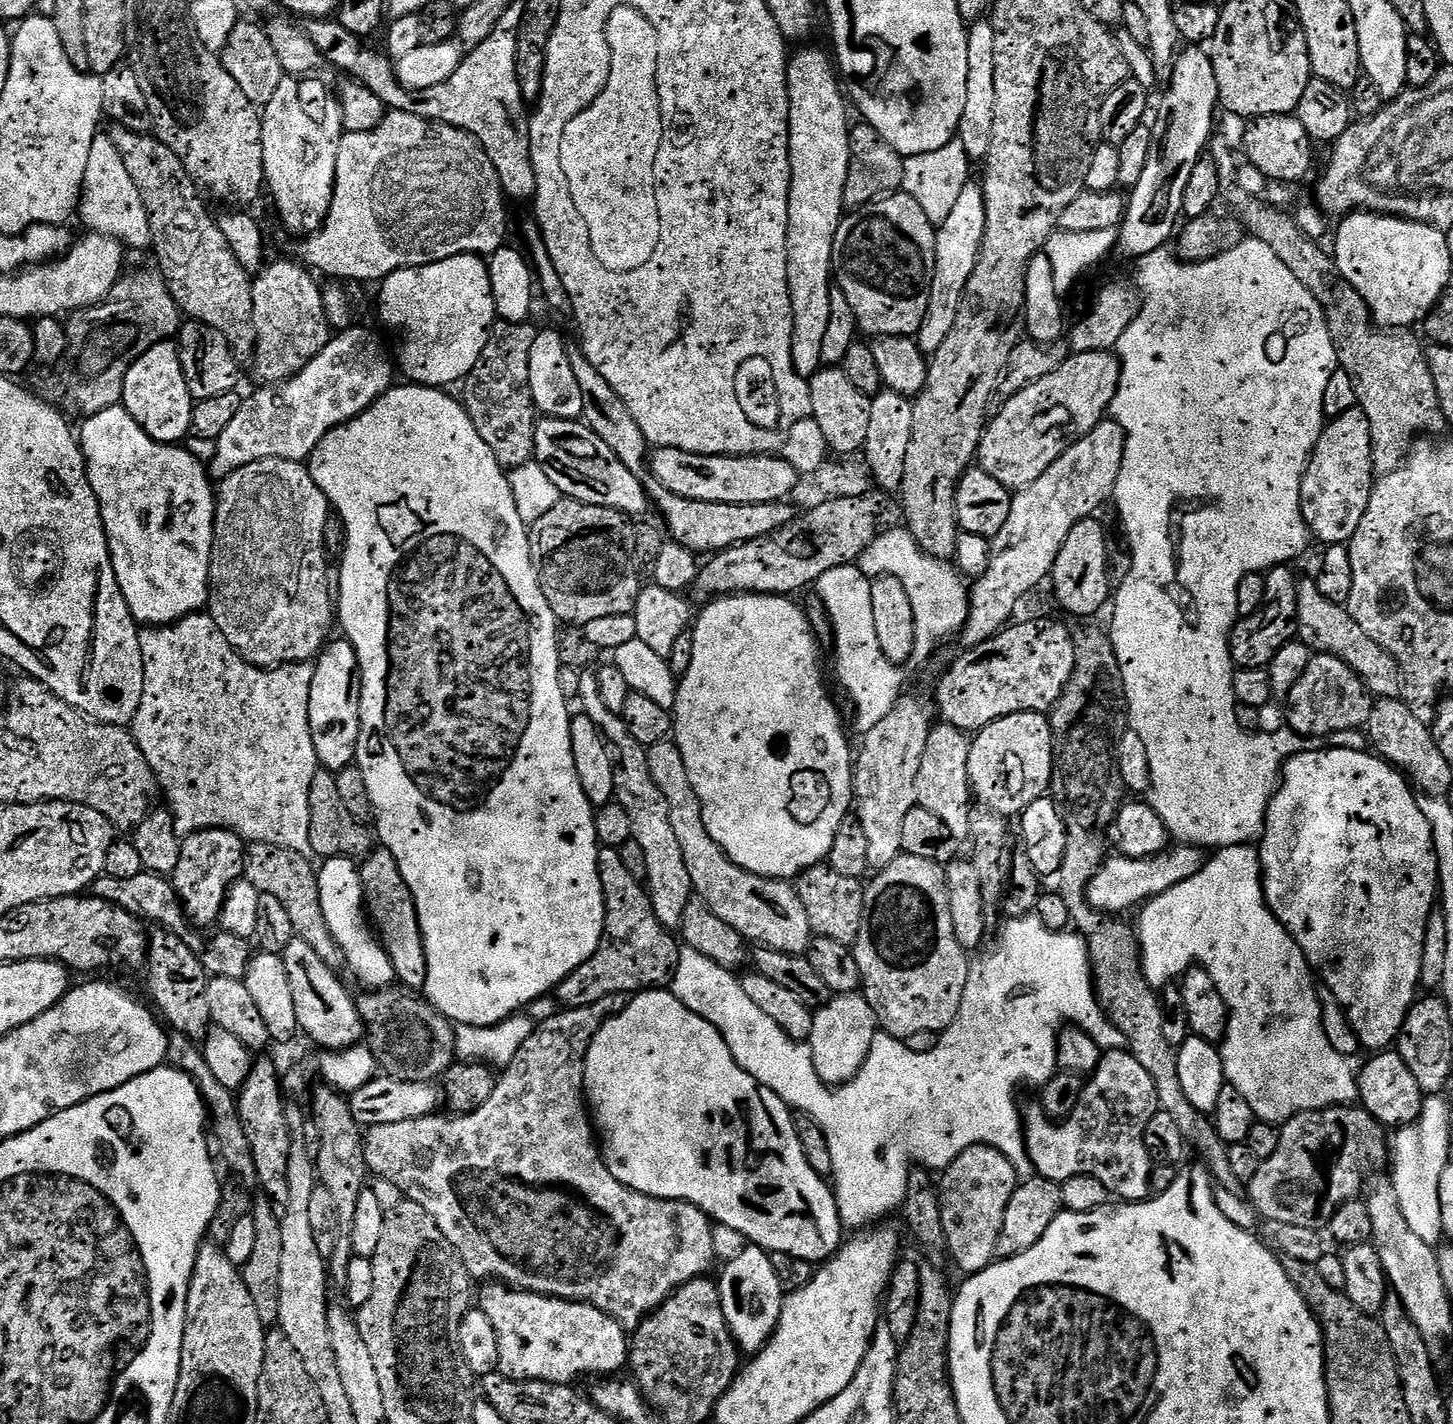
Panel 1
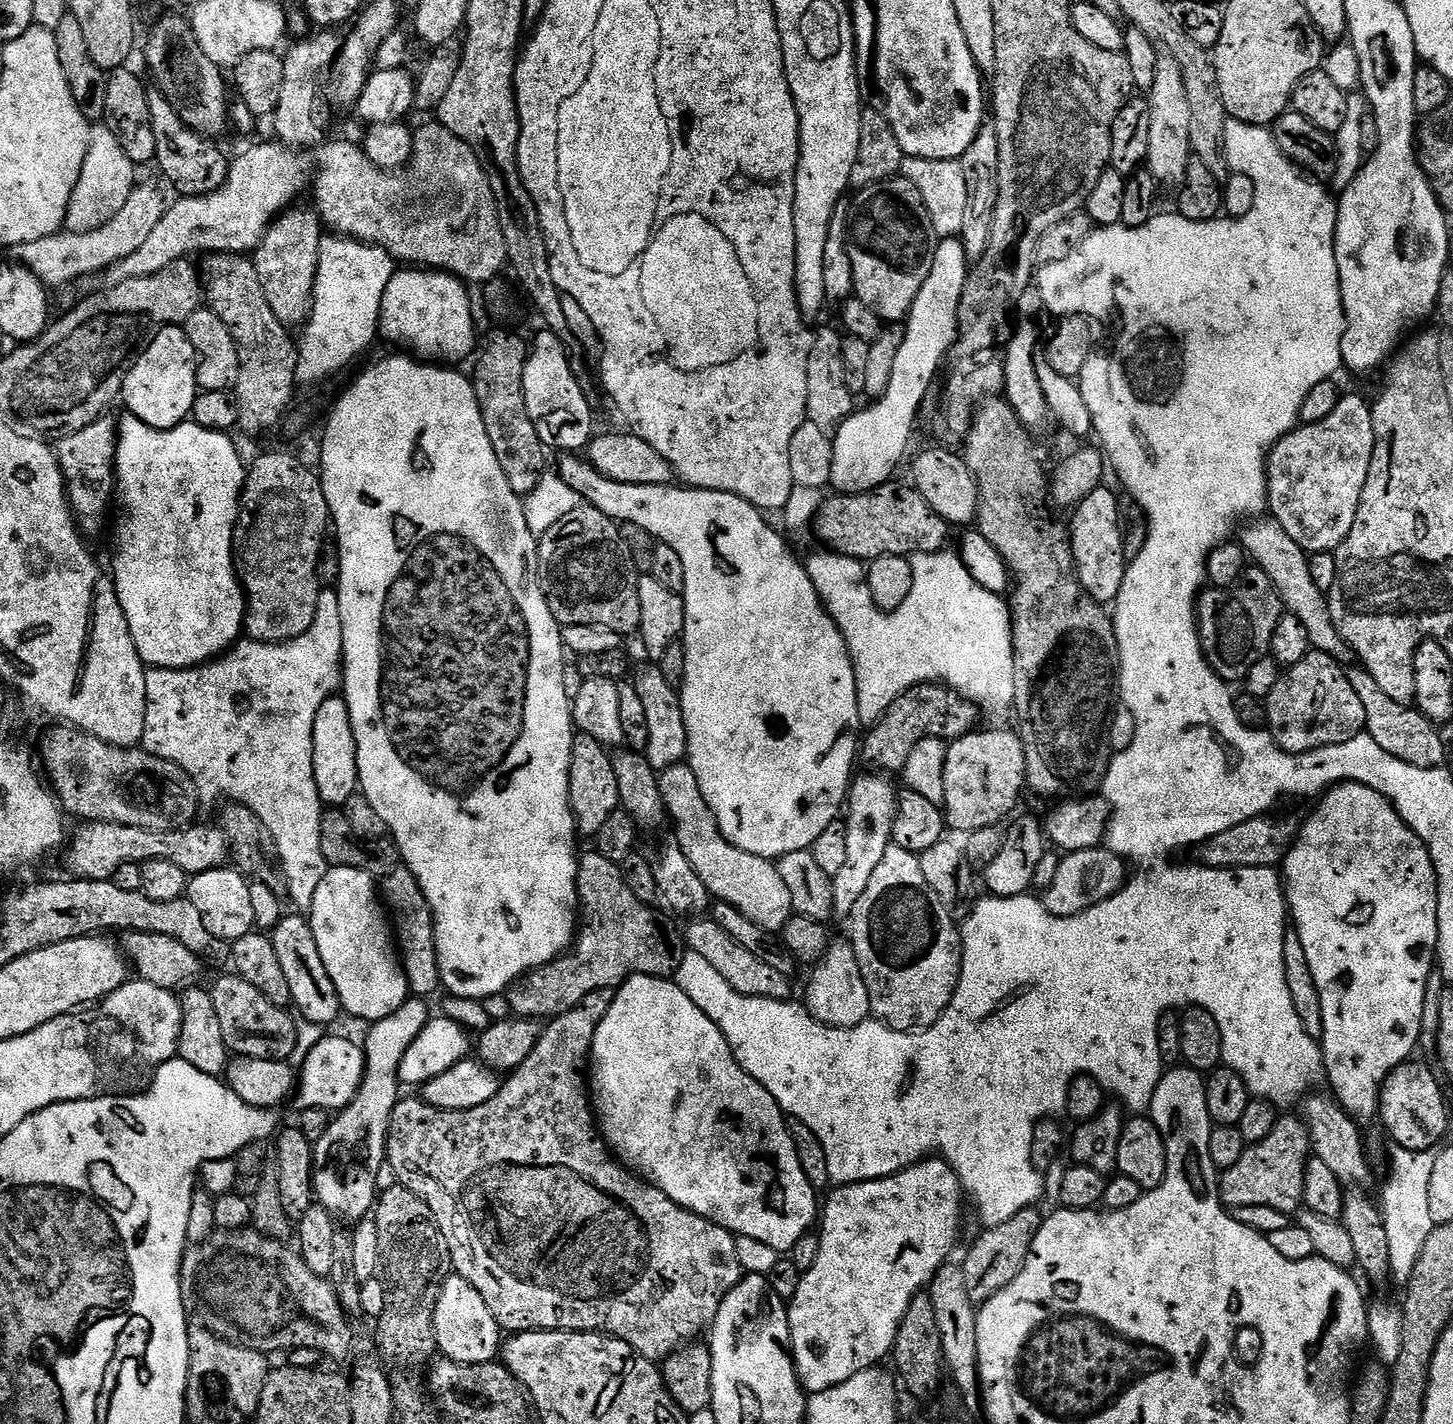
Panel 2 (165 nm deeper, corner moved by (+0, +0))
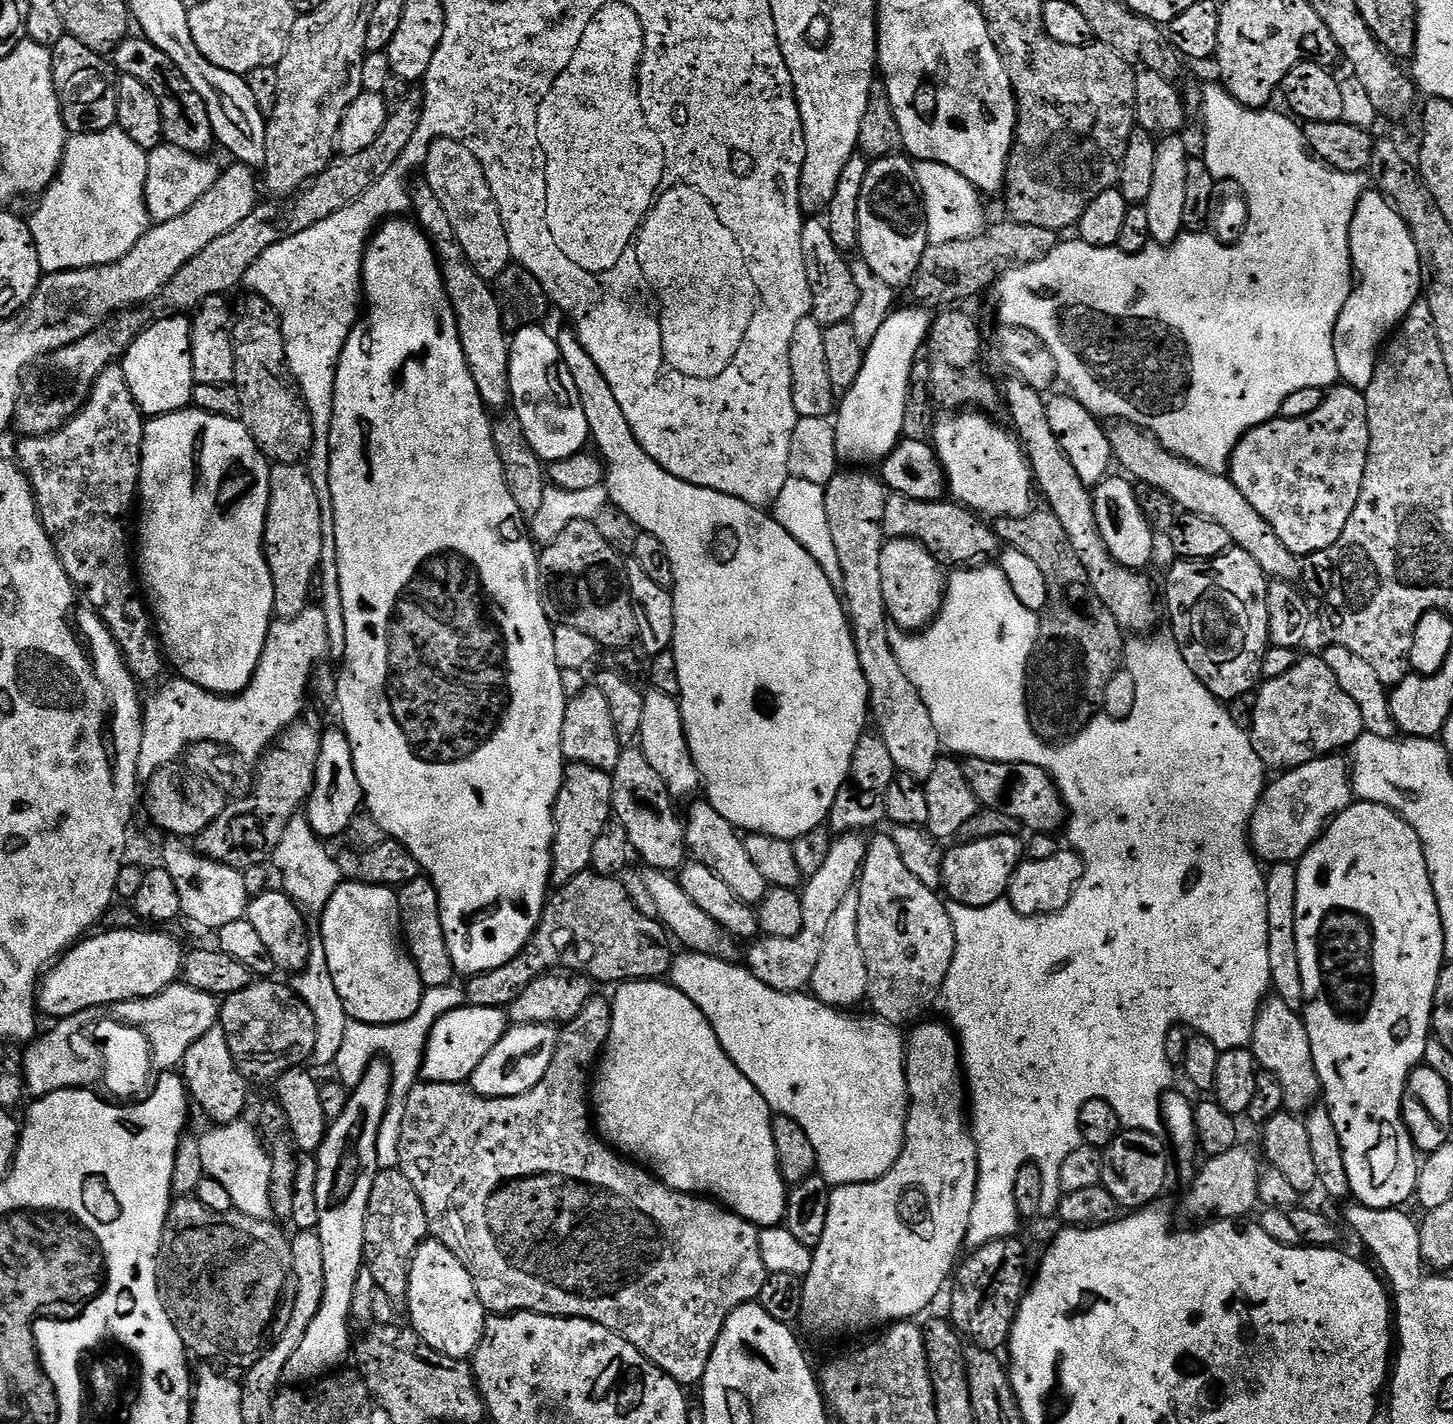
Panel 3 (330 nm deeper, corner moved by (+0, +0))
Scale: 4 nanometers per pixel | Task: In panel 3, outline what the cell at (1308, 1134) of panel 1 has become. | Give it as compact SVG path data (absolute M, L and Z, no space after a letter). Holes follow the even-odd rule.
M1237 1146L1226 1150L1226 1154L1209 1156L1199 1165L1200 1173L1196 1176L1196 1181L1188 1188L1188 1197L1184 1200L1184 1208L1192 1216L1208 1216L1204 1218L1215 1218L1216 1220L1239 1221L1252 1207L1257 1207L1259 1198L1259 1180L1262 1171L1262 1160L1245 1146Z

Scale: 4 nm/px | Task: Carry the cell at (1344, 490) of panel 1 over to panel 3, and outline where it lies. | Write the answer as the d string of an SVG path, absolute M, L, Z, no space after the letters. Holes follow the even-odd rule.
M1336 386L1325 395L1322 406L1318 406L1318 410L1314 410L1314 414L1306 414L1306 418L1297 420L1283 418L1267 420L1262 426L1249 430L1236 443L1236 448L1232 452L1230 479L1234 482L1234 486L1238 486L1238 490L1242 490L1242 498L1246 498L1246 502L1250 502L1250 506L1254 506L1254 510L1258 510L1258 514L1262 514L1262 518L1266 518L1266 522L1270 522L1270 526L1274 526L1274 534L1278 534L1278 538L1282 538L1282 546L1286 546L1286 550L1293 552L1297 558L1303 558L1315 552L1328 552L1338 542L1338 538L1342 538L1342 530L1346 530L1346 522L1350 522L1350 514L1354 514L1354 506L1358 506L1362 478L1366 474L1369 446L1370 426L1368 425L1364 393L1359 392L1356 388Z

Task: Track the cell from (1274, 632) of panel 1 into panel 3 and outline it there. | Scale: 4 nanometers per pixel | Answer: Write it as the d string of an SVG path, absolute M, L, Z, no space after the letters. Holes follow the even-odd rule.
M1235 546L1212 560L1177 559L1175 563L1164 580L1162 600L1163 603L1164 600L1168 603L1168 616L1172 619L1171 635L1186 666L1190 666L1190 670L1199 678L1202 686L1206 686L1206 690L1210 690L1210 694L1214 694L1221 702L1249 695L1261 679L1262 658L1270 647L1270 577L1264 573L1262 566L1258 566L1258 562L1254 562L1254 558L1250 558L1250 554L1246 554L1246 550Z

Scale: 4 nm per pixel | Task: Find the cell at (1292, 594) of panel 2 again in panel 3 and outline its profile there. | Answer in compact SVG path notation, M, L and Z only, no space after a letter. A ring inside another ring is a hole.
M1112 422L1107 425L1106 431L1115 463L1121 464L1125 468L1123 471L1136 484L1162 490L1162 494L1170 497L1181 513L1201 516L1222 526L1222 530L1230 534L1233 545L1246 550L1246 554L1250 554L1250 558L1254 558L1254 562L1258 562L1258 566L1262 566L1264 573L1273 581L1299 581L1300 560L1282 546L1282 538L1274 534L1274 526L1270 526L1270 522L1266 522L1266 518L1262 518L1262 514L1258 514L1258 510L1242 498L1242 490L1238 490L1227 475L1207 472L1205 468L1198 468L1188 460L1165 451L1148 432L1133 424Z

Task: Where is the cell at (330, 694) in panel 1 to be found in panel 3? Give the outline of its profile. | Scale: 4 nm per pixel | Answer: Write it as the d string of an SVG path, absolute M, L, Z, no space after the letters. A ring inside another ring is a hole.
M335 727L329 732L327 729L321 735L316 777L306 805L308 825L321 838L343 837L347 833L350 822L362 811L364 804L364 791L354 770L354 754L350 750L350 738L345 734L343 727Z

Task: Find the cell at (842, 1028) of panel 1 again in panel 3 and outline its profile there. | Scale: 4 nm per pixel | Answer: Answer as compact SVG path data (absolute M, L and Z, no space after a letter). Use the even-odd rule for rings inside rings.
M856 890L846 894L834 918L830 918L830 927L826 929L826 943L822 945L822 954L818 954L818 966L814 969L810 985L811 995L837 1010L852 1010L859 1000L863 1001L868 995L866 958L862 958L862 945L858 943L859 897L860 893Z

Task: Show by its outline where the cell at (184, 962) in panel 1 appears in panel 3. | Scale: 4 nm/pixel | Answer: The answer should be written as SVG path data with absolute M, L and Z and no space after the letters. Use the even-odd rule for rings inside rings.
M219 1028L206 1030L190 1050L186 1050L186 1058L182 1065L182 1079L188 1089L193 1105L196 1104L209 1116L213 1125L233 1124L245 1115L244 1107L248 1104L249 1081L236 1070L236 1063L230 1054L230 1042L226 1042L226 1034Z

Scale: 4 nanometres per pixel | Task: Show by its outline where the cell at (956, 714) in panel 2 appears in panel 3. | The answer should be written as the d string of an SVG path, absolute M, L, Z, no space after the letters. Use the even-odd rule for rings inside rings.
M861 736L858 746L854 746L854 758L848 771L848 780L838 790L838 798L834 798L834 806L828 811L827 827L836 834L860 834L865 831L863 828L872 828L879 820L883 821L886 794L893 778L890 750L886 750L881 736Z

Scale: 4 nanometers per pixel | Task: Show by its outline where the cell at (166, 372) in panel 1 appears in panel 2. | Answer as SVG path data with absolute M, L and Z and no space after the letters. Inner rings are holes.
M169 326L161 328L137 355L136 363L124 379L122 404L146 426L176 428L191 417L197 391L194 346L183 327Z

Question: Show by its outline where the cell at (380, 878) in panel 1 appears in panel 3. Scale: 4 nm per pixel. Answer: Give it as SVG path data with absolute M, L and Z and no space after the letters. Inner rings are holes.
M415 876L410 882L401 884L396 892L402 939L408 949L408 955L416 963L416 969L425 989L446 987L457 979L458 973L450 958L446 938L442 930L442 910L438 902L438 890L427 876Z

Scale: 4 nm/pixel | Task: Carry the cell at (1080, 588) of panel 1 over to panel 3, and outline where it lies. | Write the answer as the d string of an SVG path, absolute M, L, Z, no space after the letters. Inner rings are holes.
M1109 474L1091 489L1098 534L1106 550L1112 555L1114 563L1119 564L1121 568L1144 570L1152 560L1152 551L1156 548L1158 536L1148 525L1148 520L1138 506L1133 481L1120 476Z

